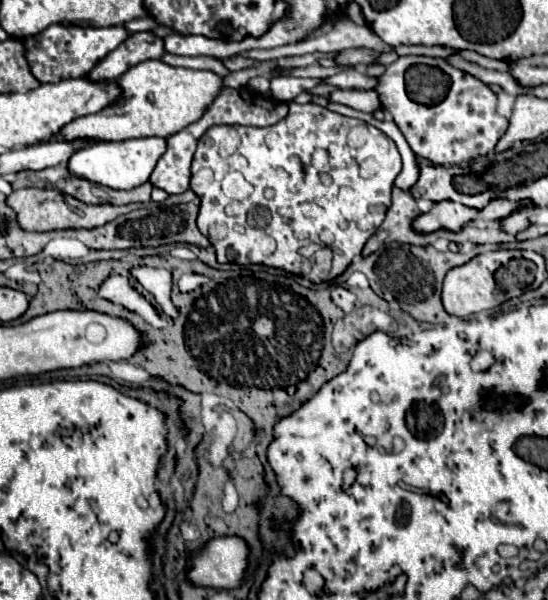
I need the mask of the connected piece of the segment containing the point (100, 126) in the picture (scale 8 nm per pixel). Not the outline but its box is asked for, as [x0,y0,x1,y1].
[57,60,223,142]

